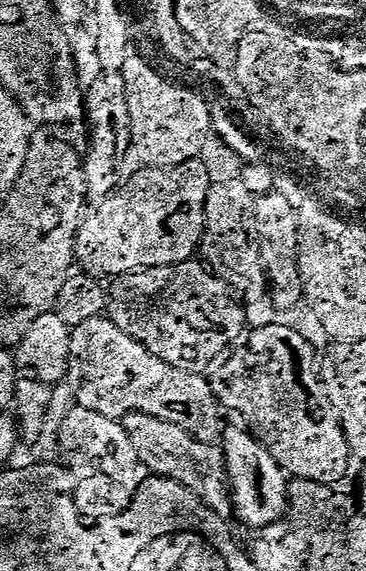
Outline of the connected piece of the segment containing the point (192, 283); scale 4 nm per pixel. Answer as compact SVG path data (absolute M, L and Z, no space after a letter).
M186 262L184 264L172 264L166 268L145 268L141 272L129 272L126 276L116 277L110 283L113 285L108 285L107 288L107 318L111 322L115 322L115 326L119 326L119 330L123 330L123 334L135 338L135 342L139 342L147 350L151 350L151 354L155 354L155 358L163 358L163 362L167 362L179 370L201 374L206 371L204 368L208 366L209 360L215 359L228 344L234 343L233 345L236 345L246 335L247 327L245 328L245 312L241 309L242 301L234 295L229 285L224 280L219 279L218 276L214 276L208 267L196 268L195 265L196 263Z

